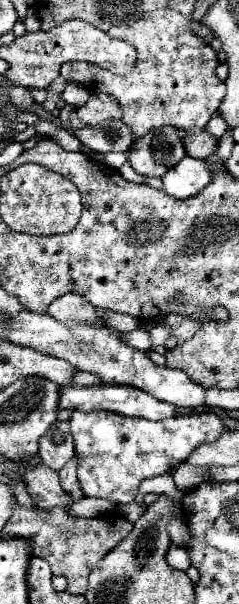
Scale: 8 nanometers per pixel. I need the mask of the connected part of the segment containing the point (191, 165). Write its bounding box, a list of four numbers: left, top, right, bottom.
[163,157,211,199]

